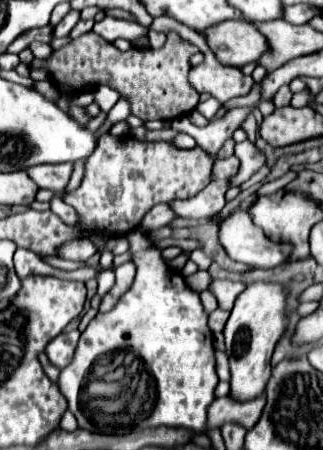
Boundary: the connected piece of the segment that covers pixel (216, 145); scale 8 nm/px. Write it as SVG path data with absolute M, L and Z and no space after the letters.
M232 108L222 120L210 120L204 128L194 126L186 116L180 116L178 120L172 120L172 128L176 132L186 132L190 134L200 148L204 148L206 152L210 152L212 156L216 156L216 152L220 150L220 146L234 134L236 128L242 126L244 118L254 110L252 108Z

